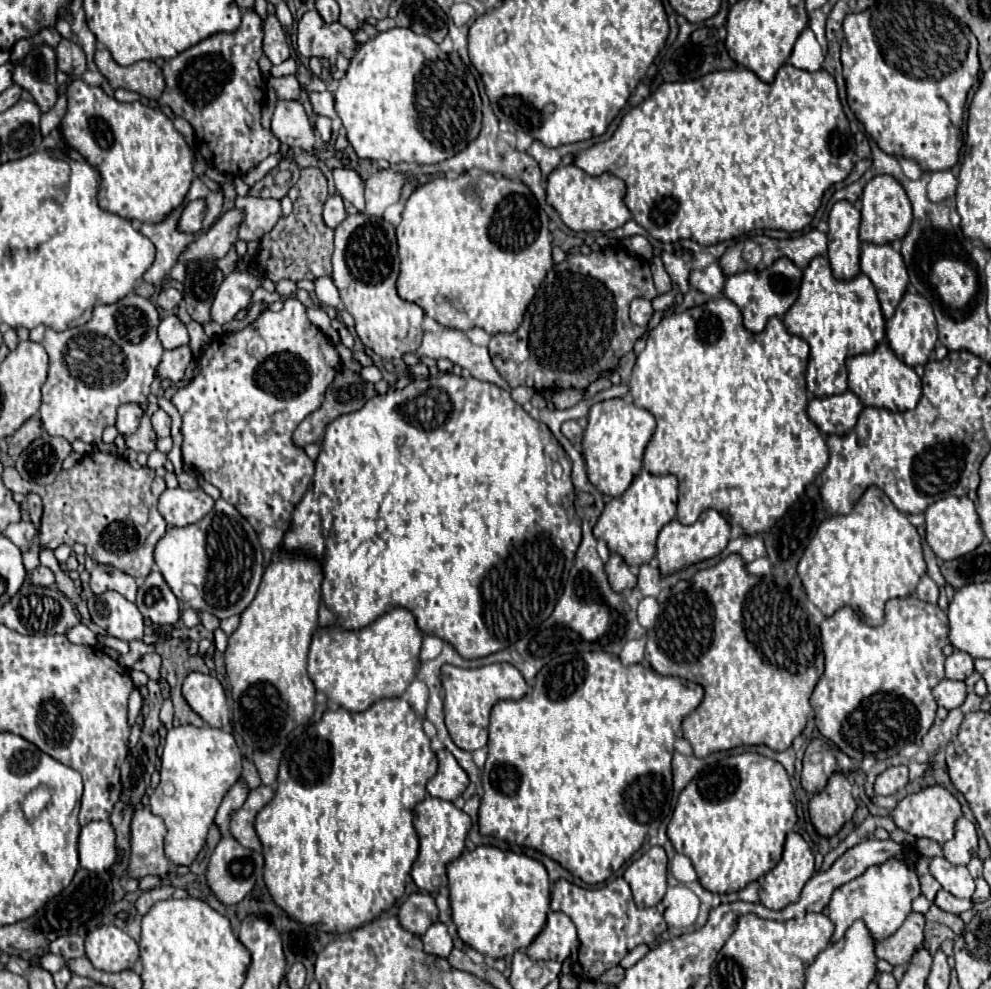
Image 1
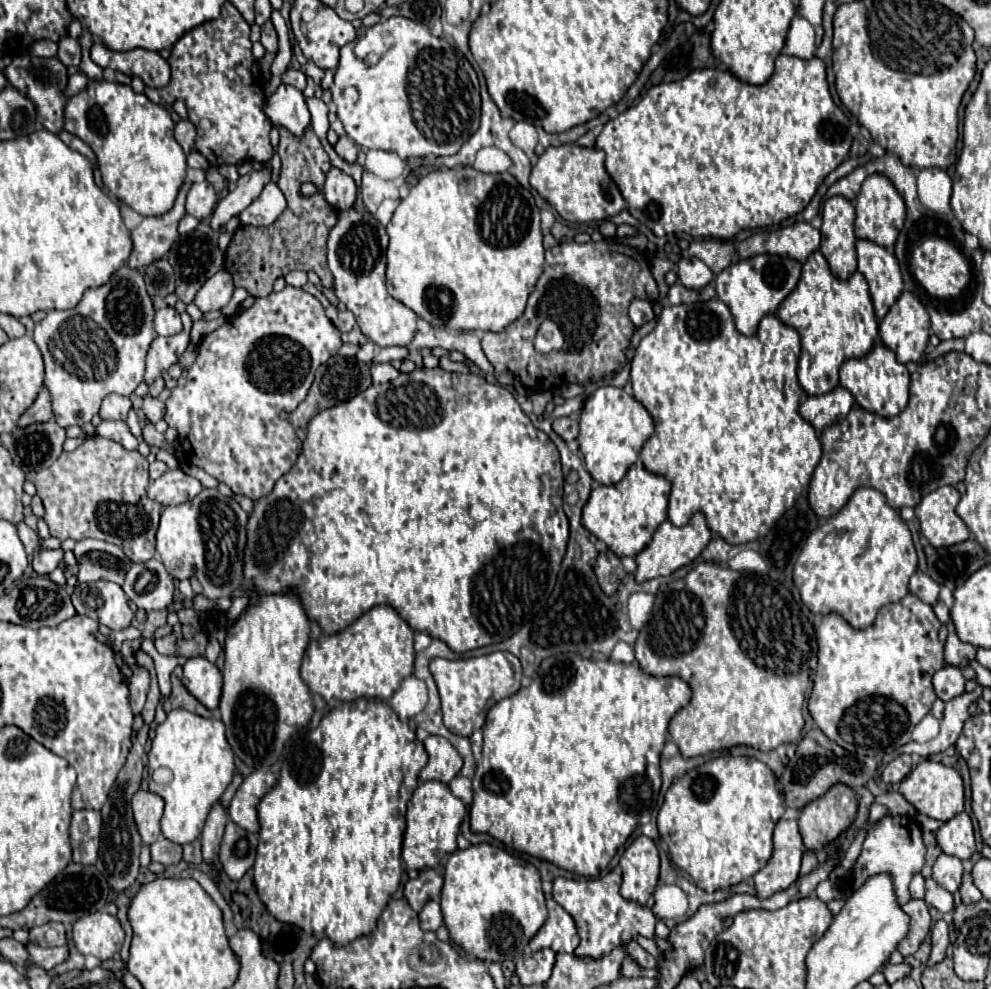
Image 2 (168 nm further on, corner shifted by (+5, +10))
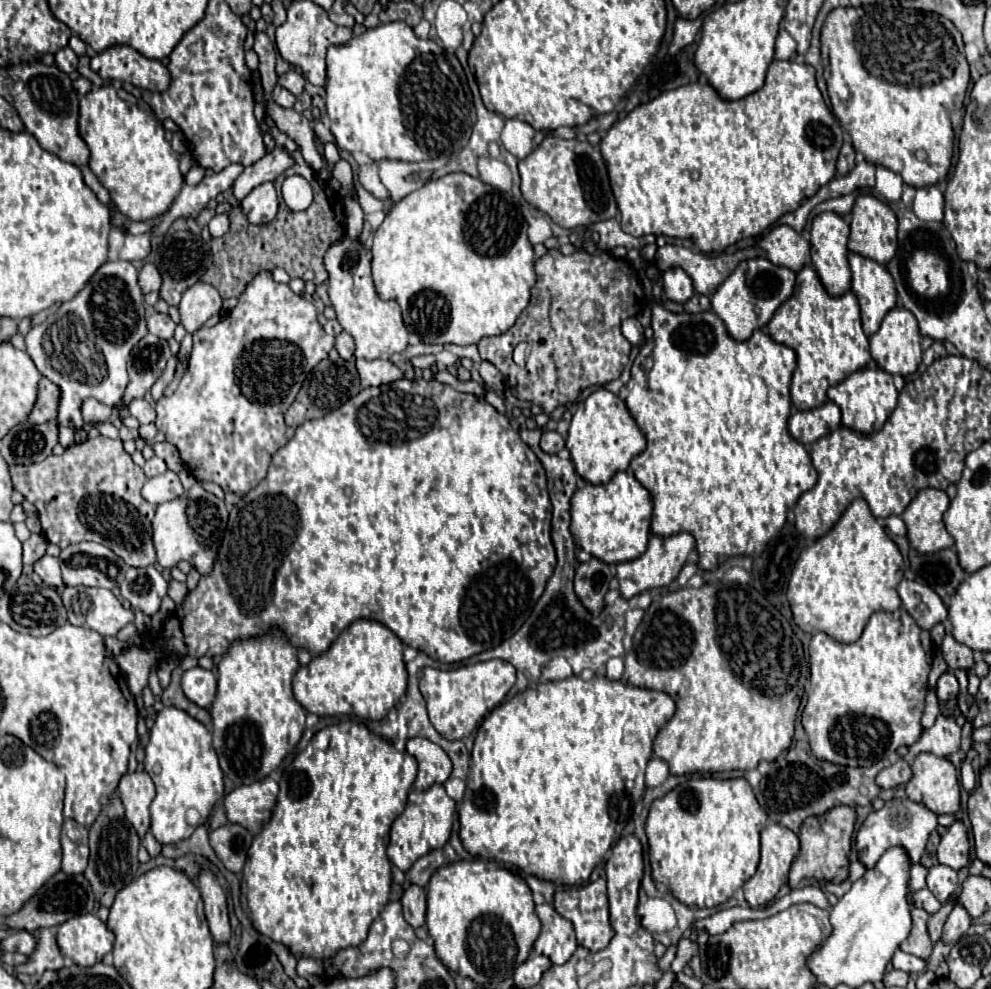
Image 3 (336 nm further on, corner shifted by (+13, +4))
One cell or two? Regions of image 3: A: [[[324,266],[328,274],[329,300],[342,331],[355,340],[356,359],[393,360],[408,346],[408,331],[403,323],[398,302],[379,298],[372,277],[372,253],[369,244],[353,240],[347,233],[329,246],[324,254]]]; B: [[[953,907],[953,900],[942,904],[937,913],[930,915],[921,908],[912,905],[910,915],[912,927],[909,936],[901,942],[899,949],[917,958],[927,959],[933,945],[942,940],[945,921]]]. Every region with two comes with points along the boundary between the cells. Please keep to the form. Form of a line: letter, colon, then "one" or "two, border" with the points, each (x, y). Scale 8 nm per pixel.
A: one
B: two, border (930, 915), (927, 918), (926, 929), (928, 938), (933, 944)

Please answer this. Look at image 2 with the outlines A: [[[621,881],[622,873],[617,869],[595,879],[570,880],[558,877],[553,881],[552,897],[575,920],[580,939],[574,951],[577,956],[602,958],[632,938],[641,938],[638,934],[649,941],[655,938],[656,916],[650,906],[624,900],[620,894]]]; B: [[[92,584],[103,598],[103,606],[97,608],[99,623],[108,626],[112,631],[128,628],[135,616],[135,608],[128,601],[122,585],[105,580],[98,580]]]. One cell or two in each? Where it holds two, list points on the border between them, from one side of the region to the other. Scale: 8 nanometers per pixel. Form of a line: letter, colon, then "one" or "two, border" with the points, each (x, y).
A: one
B: one

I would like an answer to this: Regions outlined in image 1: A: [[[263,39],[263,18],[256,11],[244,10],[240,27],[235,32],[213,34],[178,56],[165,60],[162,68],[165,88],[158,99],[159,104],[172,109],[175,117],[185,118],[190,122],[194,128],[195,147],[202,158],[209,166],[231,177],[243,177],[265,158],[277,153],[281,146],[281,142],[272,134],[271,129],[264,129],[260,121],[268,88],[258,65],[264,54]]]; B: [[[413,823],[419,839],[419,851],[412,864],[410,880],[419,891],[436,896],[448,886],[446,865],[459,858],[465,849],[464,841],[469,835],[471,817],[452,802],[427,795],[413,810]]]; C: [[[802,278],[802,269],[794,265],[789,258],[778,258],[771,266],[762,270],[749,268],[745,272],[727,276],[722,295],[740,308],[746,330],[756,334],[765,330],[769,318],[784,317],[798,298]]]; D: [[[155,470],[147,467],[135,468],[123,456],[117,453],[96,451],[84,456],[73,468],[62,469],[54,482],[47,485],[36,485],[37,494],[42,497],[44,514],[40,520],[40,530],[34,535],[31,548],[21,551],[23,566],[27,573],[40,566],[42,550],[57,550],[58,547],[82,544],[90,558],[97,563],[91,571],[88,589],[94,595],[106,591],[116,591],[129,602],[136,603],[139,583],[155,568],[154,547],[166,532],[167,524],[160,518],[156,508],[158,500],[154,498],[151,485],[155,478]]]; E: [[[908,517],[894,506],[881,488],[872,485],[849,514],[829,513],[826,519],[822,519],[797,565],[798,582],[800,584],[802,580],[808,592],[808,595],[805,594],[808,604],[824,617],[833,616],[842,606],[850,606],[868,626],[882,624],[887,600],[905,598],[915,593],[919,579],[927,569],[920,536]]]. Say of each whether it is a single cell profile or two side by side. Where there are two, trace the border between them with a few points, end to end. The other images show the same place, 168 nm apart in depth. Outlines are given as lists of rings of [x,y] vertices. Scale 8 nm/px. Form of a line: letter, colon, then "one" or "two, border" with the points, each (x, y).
A: one
B: one
C: one
D: two, border (97, 564), (112, 565), (139, 580)
E: one

